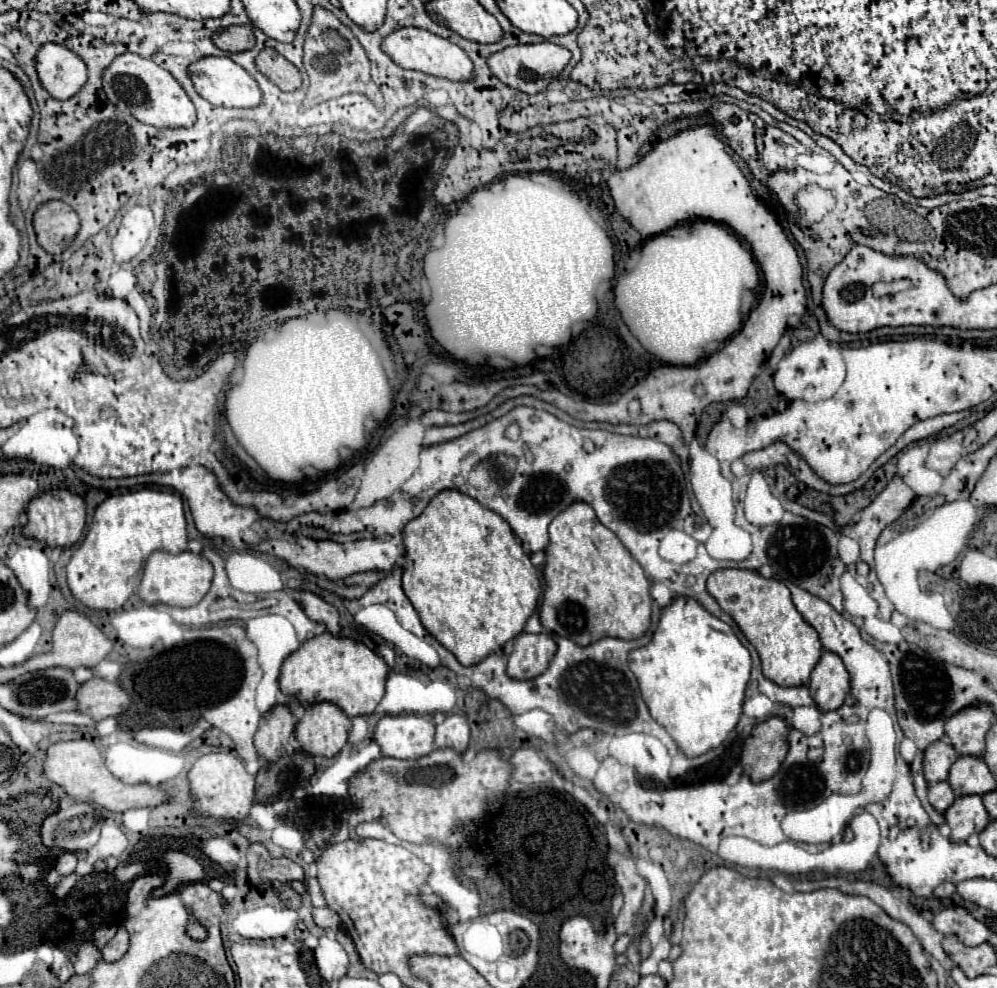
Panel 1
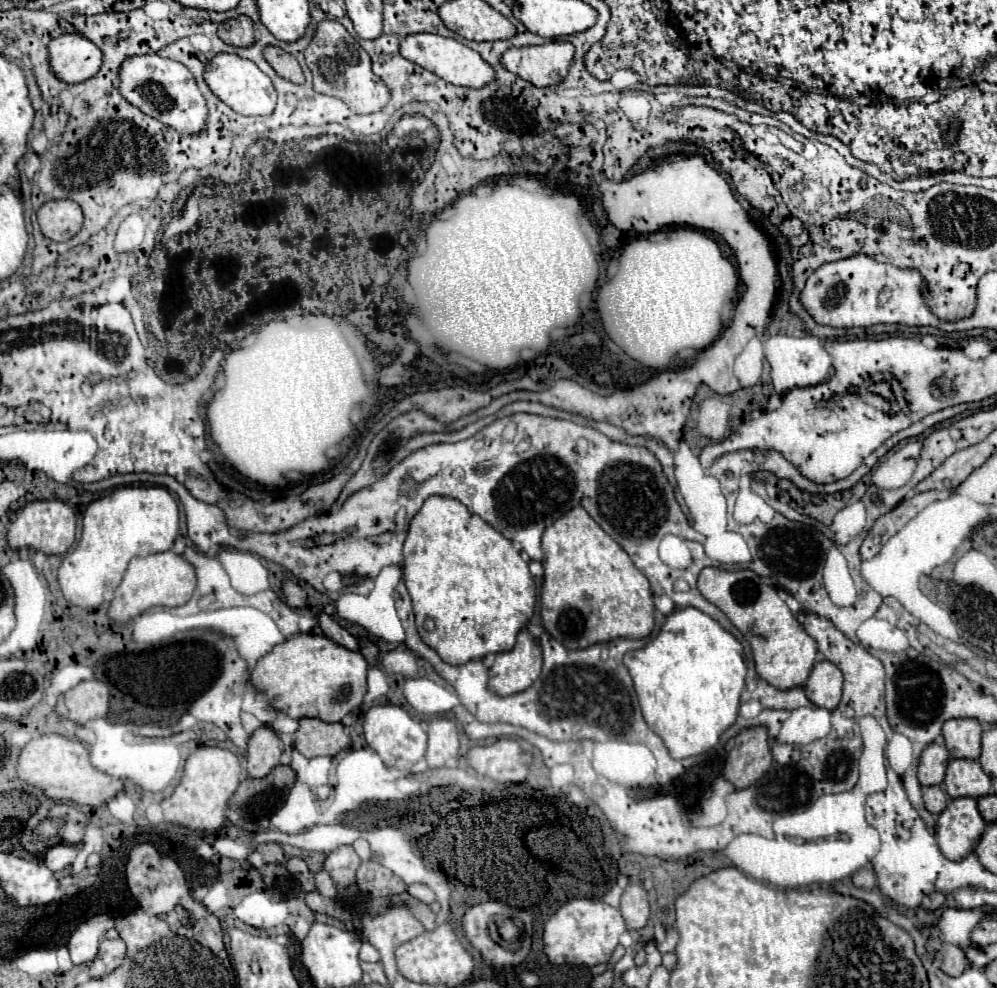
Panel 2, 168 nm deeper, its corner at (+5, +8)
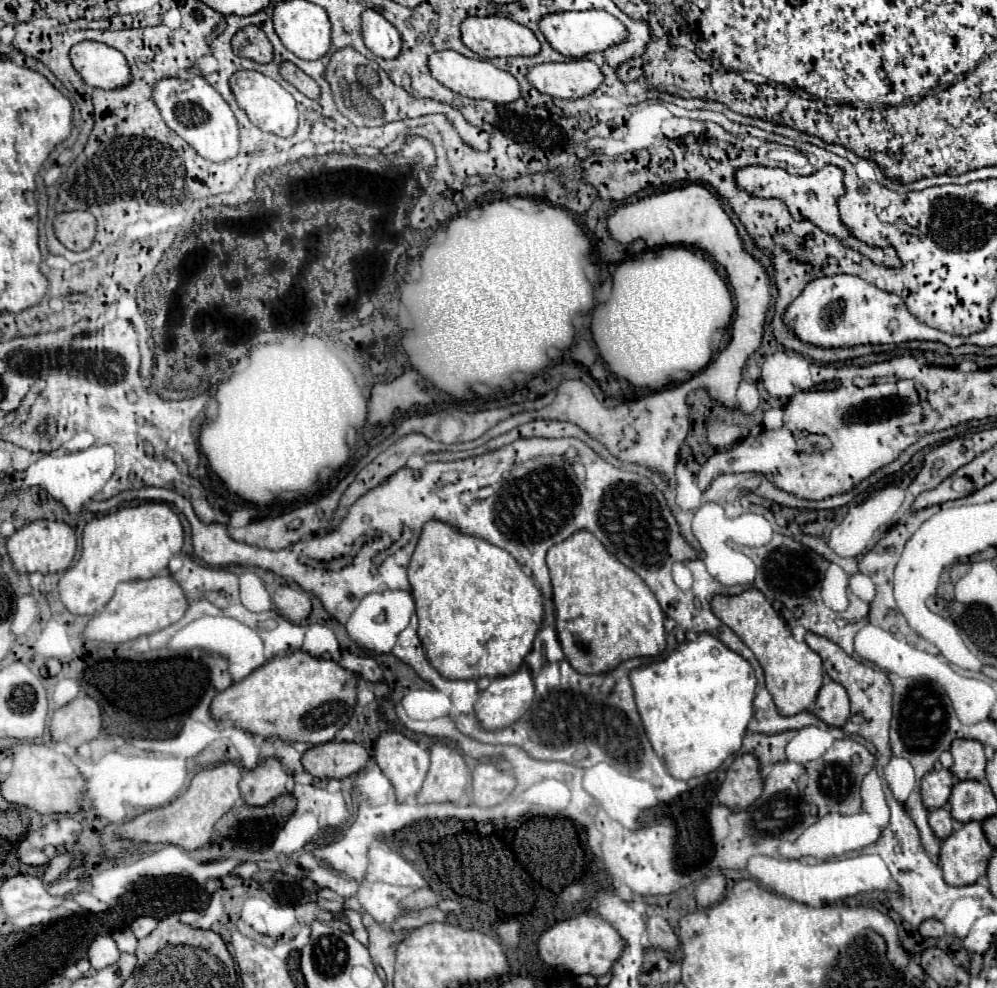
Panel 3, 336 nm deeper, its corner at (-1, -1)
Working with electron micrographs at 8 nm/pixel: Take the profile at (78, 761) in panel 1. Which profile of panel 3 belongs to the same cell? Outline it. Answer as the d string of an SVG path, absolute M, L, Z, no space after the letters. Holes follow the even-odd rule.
M20 743L12 749L14 767L8 779L2 783L2 795L10 803L22 803L36 809L42 815L50 813L78 813L82 809L86 779L80 769L68 759L68 755L58 753L46 745Z

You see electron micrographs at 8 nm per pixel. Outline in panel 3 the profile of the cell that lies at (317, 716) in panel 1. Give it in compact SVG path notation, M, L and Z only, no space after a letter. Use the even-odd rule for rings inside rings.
M330 741L316 745L302 755L304 769L316 779L344 779L358 773L368 761L368 751L350 741Z

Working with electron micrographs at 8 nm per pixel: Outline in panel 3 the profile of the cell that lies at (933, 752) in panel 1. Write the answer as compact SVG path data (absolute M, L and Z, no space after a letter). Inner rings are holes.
M936 767L922 777L920 785L922 785L922 801L928 809L944 807L944 803L950 797L952 785L954 785L954 775L950 773L950 769Z

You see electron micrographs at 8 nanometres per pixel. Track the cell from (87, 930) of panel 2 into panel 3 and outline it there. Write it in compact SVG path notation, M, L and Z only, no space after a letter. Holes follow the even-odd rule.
M98 935L88 947L88 961L94 969L104 969L116 963L118 957L120 957L120 951L110 935Z

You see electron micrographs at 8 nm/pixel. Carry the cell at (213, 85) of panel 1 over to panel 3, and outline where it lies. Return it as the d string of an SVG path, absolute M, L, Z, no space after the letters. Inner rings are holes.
M236 71L230 77L230 91L232 91L236 103L240 105L240 109L244 109L248 119L262 131L270 131L270 133L276 133L282 137L288 137L296 131L296 125L298 125L296 101L274 79L270 79L258 71Z

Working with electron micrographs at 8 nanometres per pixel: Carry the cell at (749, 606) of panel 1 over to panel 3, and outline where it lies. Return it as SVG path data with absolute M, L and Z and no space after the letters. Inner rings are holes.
M752 587L738 595L728 595L728 597L716 595L710 605L712 613L718 619L722 619L756 655L760 667L764 669L766 689L770 691L780 715L796 715L800 711L812 709L812 703L824 679L822 659L816 651L810 651L810 647L804 641L798 643L792 637L790 627L774 611L772 603L762 595L762 591Z

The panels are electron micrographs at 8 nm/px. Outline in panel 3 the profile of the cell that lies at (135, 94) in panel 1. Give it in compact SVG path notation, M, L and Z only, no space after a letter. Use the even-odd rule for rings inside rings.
M202 77L160 79L154 85L152 99L166 125L176 131L190 147L194 147L200 157L220 163L238 153L238 123L234 113L220 93Z

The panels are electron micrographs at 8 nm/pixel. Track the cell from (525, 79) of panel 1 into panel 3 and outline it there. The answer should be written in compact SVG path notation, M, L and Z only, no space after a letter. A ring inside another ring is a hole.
M568 59L562 63L534 65L526 79L544 95L578 99L592 93L602 83L602 71L588 59Z

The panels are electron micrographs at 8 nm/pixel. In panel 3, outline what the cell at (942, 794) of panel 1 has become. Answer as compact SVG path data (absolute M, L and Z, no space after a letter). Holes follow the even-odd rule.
M944 807L930 811L930 827L938 839L946 839L946 835L950 835L950 831L954 829L954 819L950 811L946 811Z

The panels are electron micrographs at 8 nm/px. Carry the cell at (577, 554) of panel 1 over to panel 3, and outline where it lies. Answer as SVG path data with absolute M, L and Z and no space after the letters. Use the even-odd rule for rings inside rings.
M582 529L570 539L548 549L546 563L552 577L552 599L556 605L556 633L568 663L578 673L606 673L620 661L632 657L654 657L666 649L664 611L660 609L650 587L630 567L622 565L590 531Z

